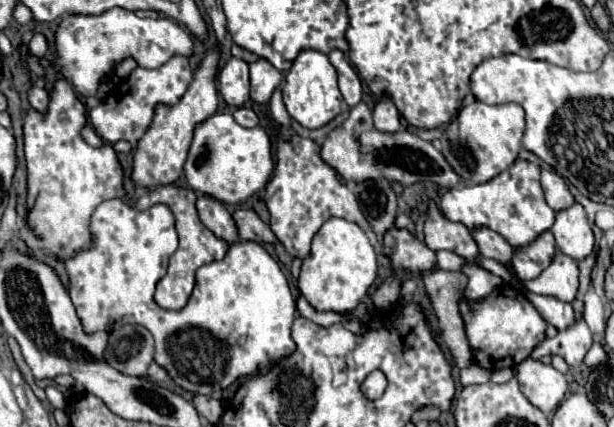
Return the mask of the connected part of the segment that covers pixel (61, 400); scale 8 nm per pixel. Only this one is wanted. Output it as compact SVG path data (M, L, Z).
M48 386L45 389L48 401L54 409L63 409L66 407L66 401L62 393L56 386Z

